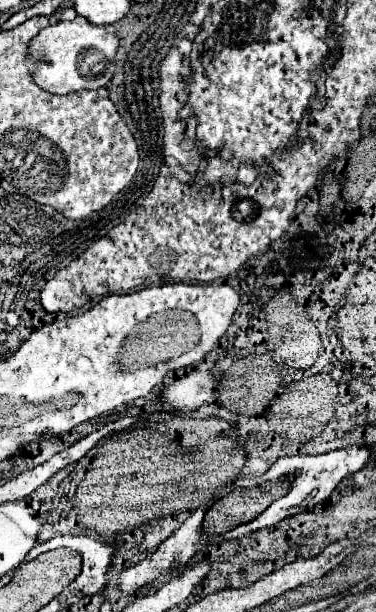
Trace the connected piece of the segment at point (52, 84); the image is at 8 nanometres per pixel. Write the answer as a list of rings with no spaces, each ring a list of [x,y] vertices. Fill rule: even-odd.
[[[78,16],[70,22],[58,22],[40,30],[30,44],[28,68],[34,72],[34,82],[50,94],[72,94],[78,90],[108,88],[116,72],[116,50],[120,38],[108,26],[94,26],[86,18]]]

